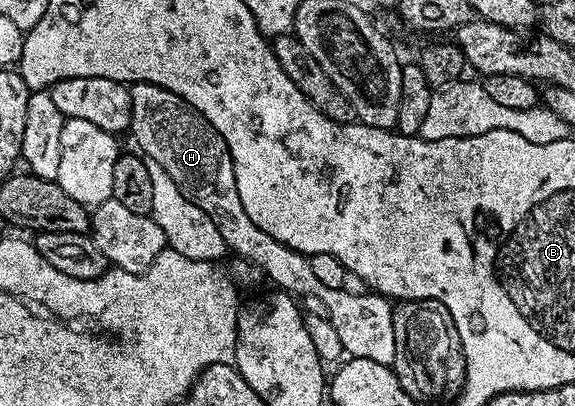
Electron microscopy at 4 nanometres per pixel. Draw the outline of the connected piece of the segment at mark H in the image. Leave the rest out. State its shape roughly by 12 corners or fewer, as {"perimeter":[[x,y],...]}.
{"perimeter":[[134,84],[131,136],[274,289],[327,305],[350,357],[392,365],[394,305],[331,289],[257,231],[223,138],[187,101]]}

